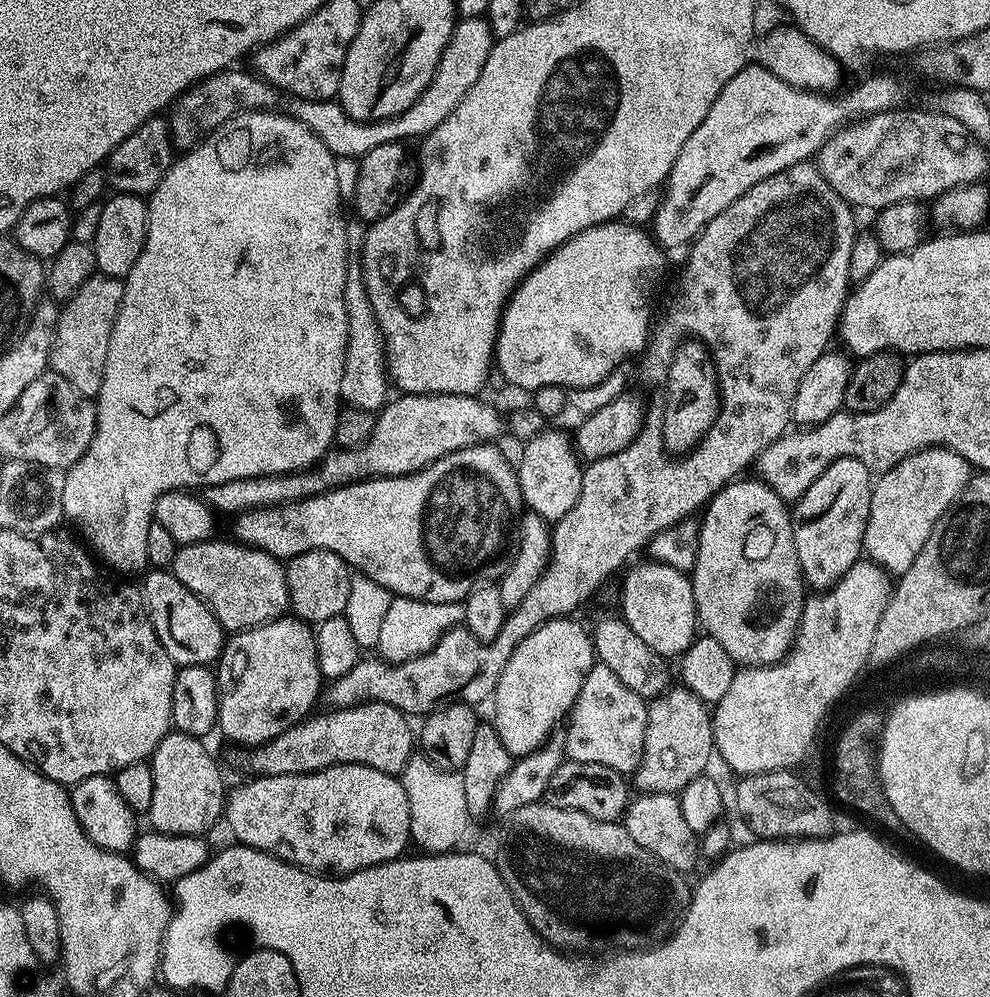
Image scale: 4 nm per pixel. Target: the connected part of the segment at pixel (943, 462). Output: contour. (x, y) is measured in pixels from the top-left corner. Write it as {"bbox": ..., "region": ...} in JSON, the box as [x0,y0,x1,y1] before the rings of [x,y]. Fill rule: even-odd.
{"bbox":[863,448,970,574],"region":[[[923,448],[902,458],[890,471],[879,473],[872,485],[863,555],[889,574],[910,570],[910,562],[918,558],[918,550],[926,546],[926,538],[969,479],[970,466],[949,448]]]}

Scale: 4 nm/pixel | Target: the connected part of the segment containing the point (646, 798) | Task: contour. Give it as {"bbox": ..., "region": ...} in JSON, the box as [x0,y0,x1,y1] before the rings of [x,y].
{"bbox":[622,792,698,874],"region":[[[645,792],[637,795],[629,803],[627,812],[622,817],[625,830],[654,858],[658,858],[666,866],[670,866],[675,872],[685,874],[690,870],[698,859],[698,836],[697,833],[686,826],[686,818],[682,814],[679,795],[670,792]]]}

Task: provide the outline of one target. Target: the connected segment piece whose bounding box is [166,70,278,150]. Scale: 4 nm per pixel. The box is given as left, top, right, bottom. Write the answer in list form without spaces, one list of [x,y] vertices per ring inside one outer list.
[[[229,70],[208,76],[172,101],[167,109],[166,119],[168,129],[172,131],[173,145],[177,149],[195,149],[224,123],[233,120],[241,112],[267,112],[277,107],[278,93],[271,84],[251,71],[248,71],[249,73],[236,71],[240,70]]]

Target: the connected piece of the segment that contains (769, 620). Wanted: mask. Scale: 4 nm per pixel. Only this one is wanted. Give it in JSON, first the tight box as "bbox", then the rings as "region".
{"bbox":[690,478,806,668],"region":[[[737,478],[732,483],[726,485],[719,494],[712,497],[703,509],[702,517],[699,521],[700,537],[698,538],[698,558],[695,566],[692,567],[690,579],[694,590],[694,600],[696,602],[696,614],[698,624],[707,635],[714,638],[730,654],[730,658],[735,660],[737,665],[751,666],[754,668],[765,668],[767,664],[776,664],[784,659],[784,655],[792,649],[792,643],[796,637],[796,631],[802,618],[804,601],[806,599],[806,585],[804,575],[798,562],[798,550],[794,550],[794,534],[792,533],[792,518],[789,505],[784,499],[772,489],[769,484],[764,483],[759,478],[744,480],[748,478]]]}

